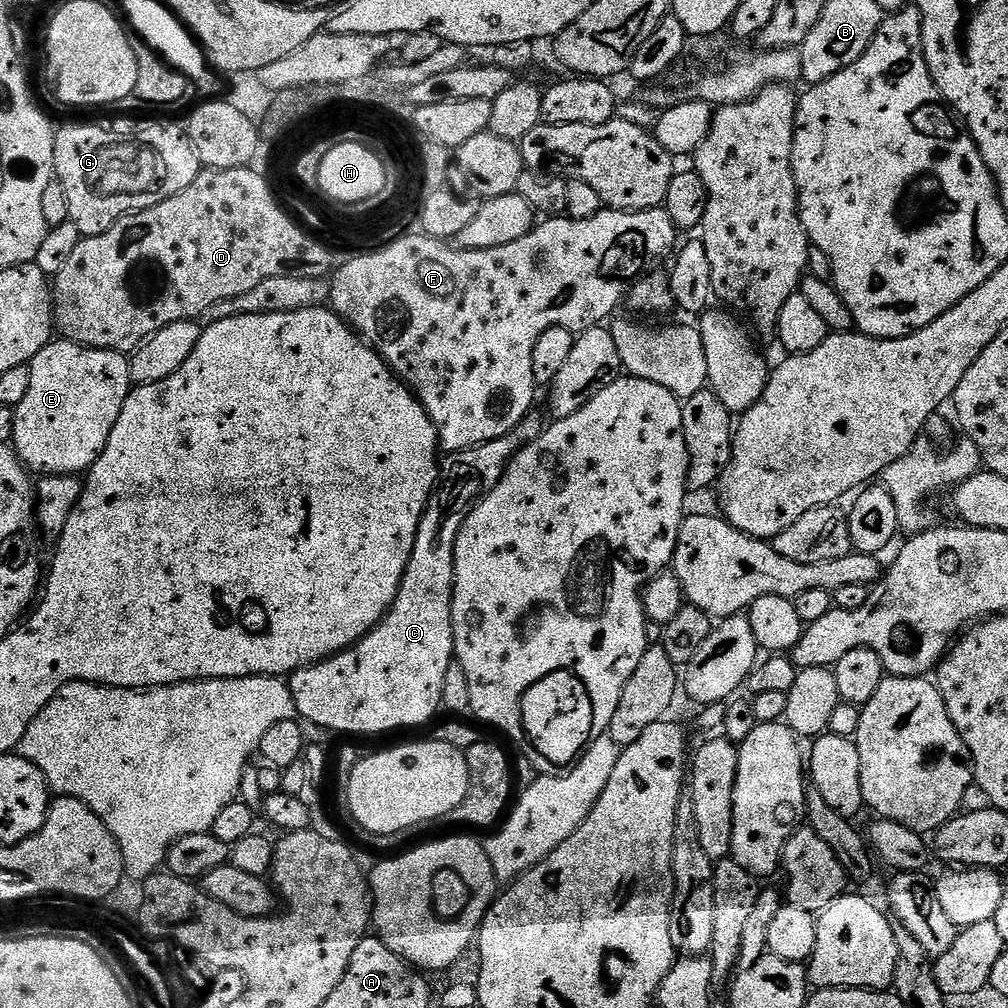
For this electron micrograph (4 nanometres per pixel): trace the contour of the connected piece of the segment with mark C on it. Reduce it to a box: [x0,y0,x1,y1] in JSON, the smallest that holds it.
[287,412,546,732]

